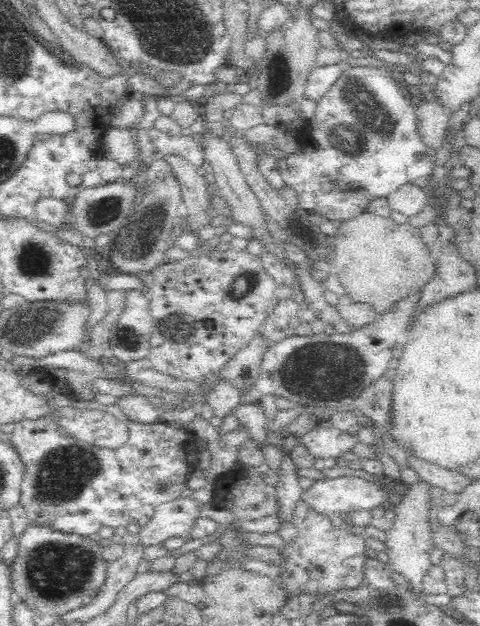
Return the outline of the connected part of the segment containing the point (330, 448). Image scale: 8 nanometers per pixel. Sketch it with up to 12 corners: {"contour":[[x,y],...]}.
{"contour":[[328,423],[299,439],[317,459],[351,455],[357,436]]}

